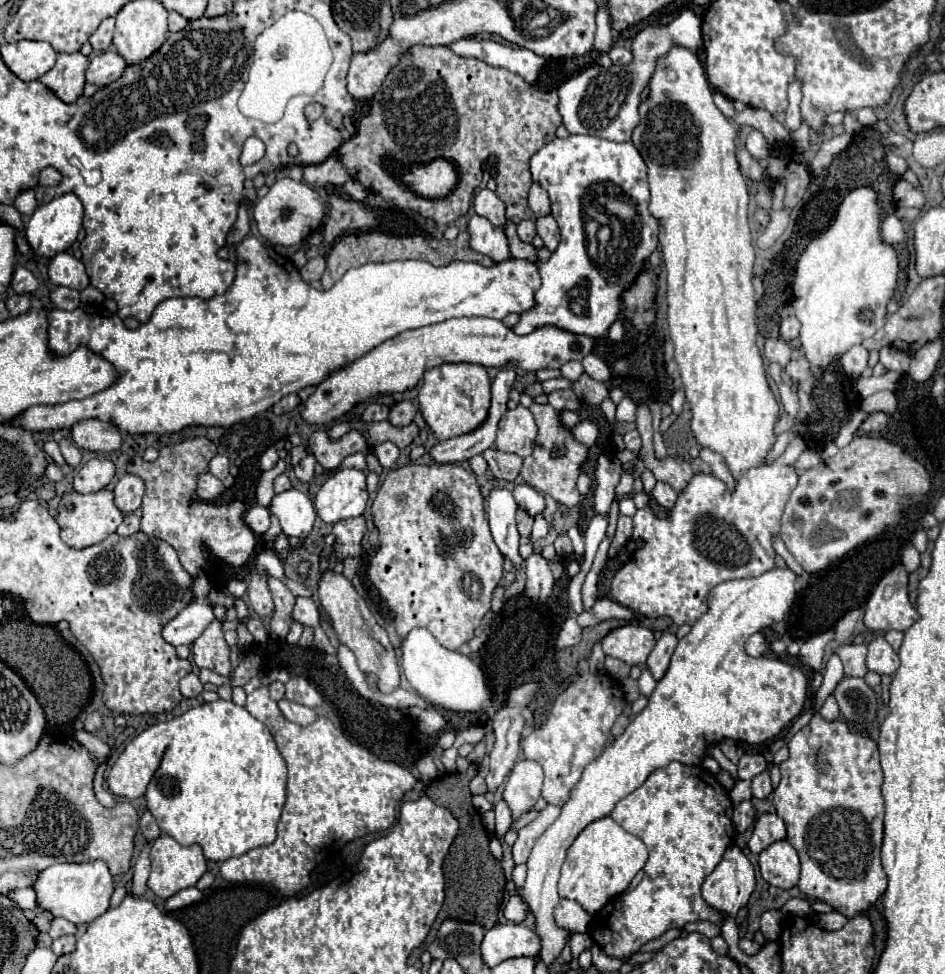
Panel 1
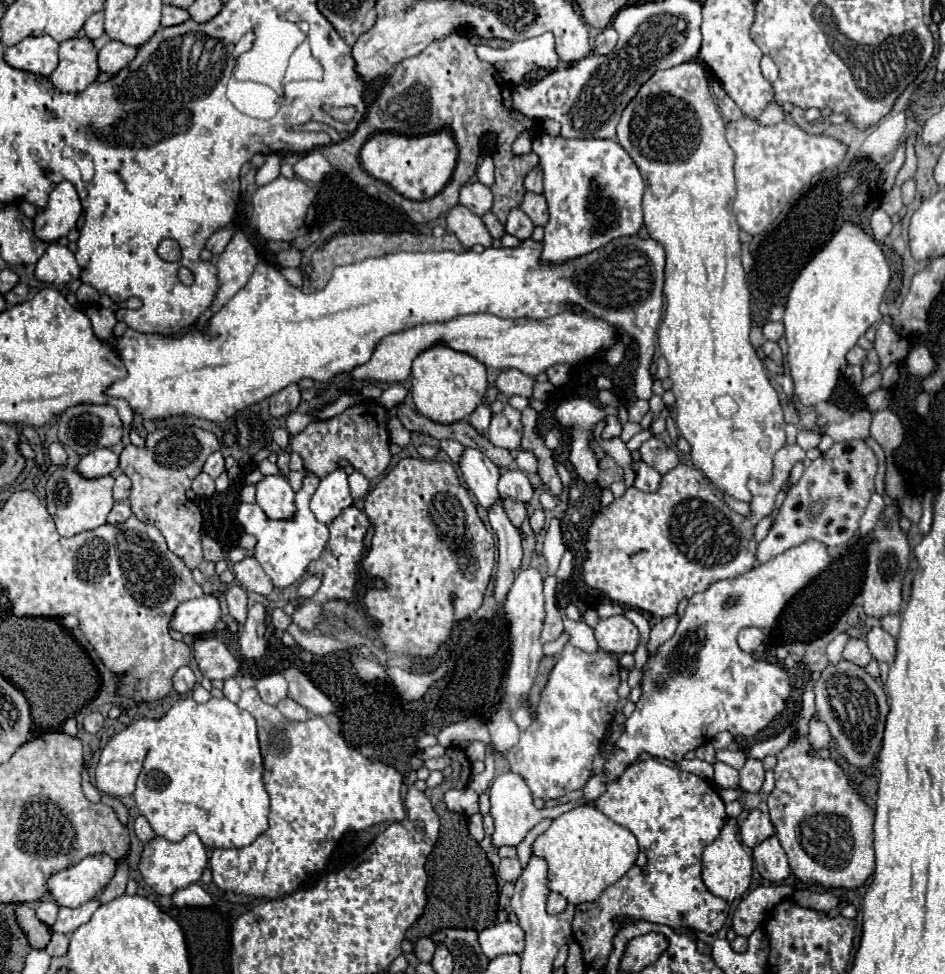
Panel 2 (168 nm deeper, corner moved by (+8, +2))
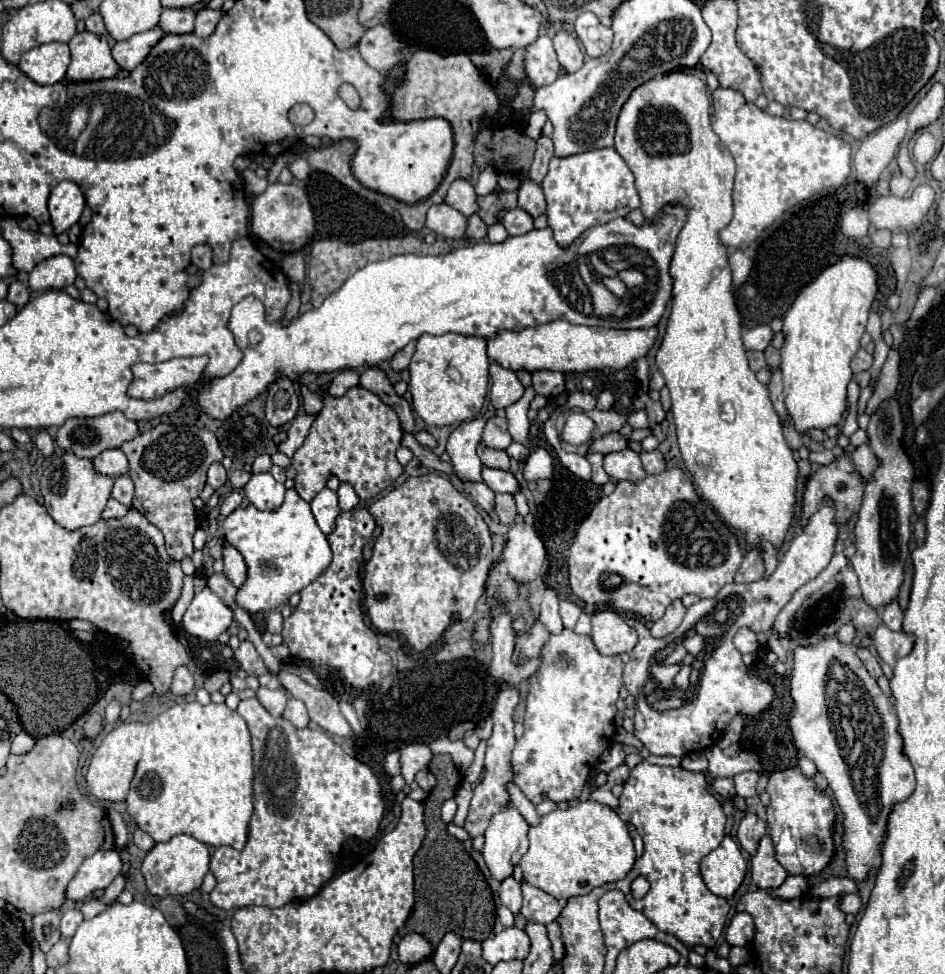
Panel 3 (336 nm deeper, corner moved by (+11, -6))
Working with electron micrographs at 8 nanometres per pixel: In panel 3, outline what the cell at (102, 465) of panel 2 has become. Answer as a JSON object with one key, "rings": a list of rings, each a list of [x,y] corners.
{"rings":[[[115,448],[115,450],[105,450],[105,452],[101,452],[97,458],[93,458],[93,468],[95,468],[99,474],[117,478],[117,476],[127,474],[129,464],[127,464],[125,454],[123,454],[119,448]]]}

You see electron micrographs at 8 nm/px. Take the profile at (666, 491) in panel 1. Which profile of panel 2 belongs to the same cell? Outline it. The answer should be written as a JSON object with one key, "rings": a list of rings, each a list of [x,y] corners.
{"rings":[[[638,460],[638,462],[632,462],[632,468],[634,468],[634,472],[636,472],[634,486],[636,486],[638,490],[644,490],[644,492],[656,492],[656,490],[658,490],[662,476],[660,476],[652,466],[648,466],[648,464],[644,464],[642,460]]]}

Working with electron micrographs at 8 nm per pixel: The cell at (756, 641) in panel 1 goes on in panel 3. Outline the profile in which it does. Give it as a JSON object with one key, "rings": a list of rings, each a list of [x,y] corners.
{"rings":[[[741,628],[737,634],[735,634],[735,648],[741,652],[741,654],[747,654],[747,652],[757,652],[759,648],[759,642],[757,642],[757,636],[755,632],[747,630],[747,628]]]}

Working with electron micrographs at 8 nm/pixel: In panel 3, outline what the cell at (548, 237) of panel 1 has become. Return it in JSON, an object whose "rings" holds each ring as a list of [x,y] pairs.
{"rings":[[[525,180],[519,188],[519,208],[523,208],[531,218],[539,218],[545,214],[545,196],[539,184]]]}

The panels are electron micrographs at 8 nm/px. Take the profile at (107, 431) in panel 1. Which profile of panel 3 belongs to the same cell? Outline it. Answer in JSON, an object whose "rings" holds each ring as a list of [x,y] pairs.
{"rings":[[[111,412],[97,418],[69,418],[59,430],[55,444],[79,458],[95,458],[103,450],[119,448],[123,442],[137,436],[137,424],[121,412]]]}

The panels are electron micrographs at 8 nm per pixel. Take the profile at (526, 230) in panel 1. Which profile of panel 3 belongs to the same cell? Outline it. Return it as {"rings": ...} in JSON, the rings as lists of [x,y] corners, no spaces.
{"rings":[[[513,208],[503,216],[503,226],[509,232],[509,236],[521,236],[533,230],[533,218],[521,210],[521,208]]]}

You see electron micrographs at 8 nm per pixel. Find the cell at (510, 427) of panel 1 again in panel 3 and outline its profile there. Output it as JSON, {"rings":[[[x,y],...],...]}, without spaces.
{"rings":[[[499,416],[489,418],[481,442],[495,450],[507,450],[509,444],[513,442],[509,436],[509,430],[507,430],[507,418],[499,418]]]}

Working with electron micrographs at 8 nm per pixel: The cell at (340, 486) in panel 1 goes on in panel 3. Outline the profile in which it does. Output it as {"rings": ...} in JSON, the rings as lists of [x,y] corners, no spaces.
{"rings":[[[323,488],[311,502],[311,510],[313,516],[317,520],[317,526],[321,528],[323,534],[329,534],[335,528],[335,518],[339,516],[341,508],[339,508],[339,500],[337,500],[337,492]]]}

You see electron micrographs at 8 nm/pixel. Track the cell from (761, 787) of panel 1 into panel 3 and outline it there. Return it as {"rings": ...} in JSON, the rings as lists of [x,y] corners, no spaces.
{"rings":[[[743,772],[743,774],[733,776],[737,794],[739,794],[741,798],[753,798],[753,796],[757,796],[757,790],[755,790],[757,778],[759,778],[757,772]]]}

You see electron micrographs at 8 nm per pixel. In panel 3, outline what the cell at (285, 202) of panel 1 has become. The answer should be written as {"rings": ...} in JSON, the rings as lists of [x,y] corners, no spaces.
{"rings":[[[269,184],[269,188],[263,194],[259,194],[251,204],[251,232],[265,240],[273,250],[301,250],[315,234],[315,218],[305,190],[295,184]]]}

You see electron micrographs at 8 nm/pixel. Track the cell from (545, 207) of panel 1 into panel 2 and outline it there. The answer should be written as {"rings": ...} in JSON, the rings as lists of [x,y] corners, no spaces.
{"rings":[[[536,166],[528,172],[526,180],[524,180],[524,186],[526,190],[532,190],[532,192],[542,192],[542,168]]]}

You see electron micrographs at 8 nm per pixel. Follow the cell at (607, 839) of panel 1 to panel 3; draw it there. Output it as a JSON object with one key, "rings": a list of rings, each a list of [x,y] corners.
{"rings":[[[583,802],[567,810],[553,810],[541,818],[539,826],[531,826],[529,830],[529,850],[521,858],[523,878],[531,884],[541,888],[543,892],[551,894],[557,900],[569,900],[573,896],[589,894],[593,888],[617,882],[625,878],[635,864],[635,848],[633,838],[629,834],[627,824],[609,808],[597,802]]]}

